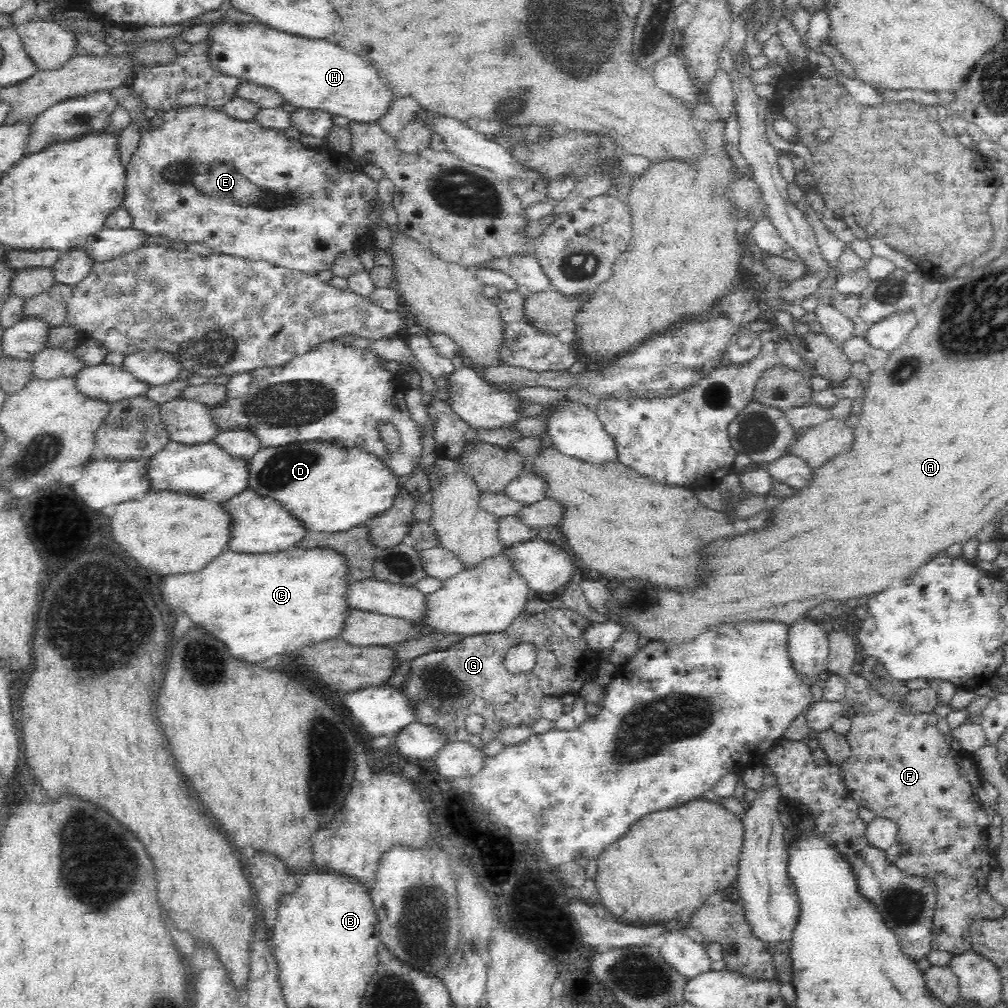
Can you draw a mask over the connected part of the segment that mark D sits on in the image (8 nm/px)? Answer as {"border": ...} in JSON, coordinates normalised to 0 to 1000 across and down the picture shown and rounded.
{"border":[[[308,437],[259,444],[248,455],[248,480],[260,492],[277,496],[306,527],[343,528],[385,506],[399,486],[395,471],[358,442]]]}

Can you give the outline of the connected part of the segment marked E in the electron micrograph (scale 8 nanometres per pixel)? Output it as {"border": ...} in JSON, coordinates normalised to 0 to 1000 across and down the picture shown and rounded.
{"border":[[[190,103],[185,105],[176,105],[175,107],[170,107],[170,109],[164,113],[163,115],[163,123],[156,127],[148,126],[146,129],[143,129],[141,132],[141,137],[139,138],[137,147],[135,151],[132,151],[131,157],[128,159],[127,163],[124,165],[125,168],[125,185],[122,198],[122,205],[129,211],[129,214],[132,216],[132,225],[137,228],[141,228],[147,233],[150,234],[165,234],[165,236],[169,236],[169,238],[177,238],[181,240],[202,240],[210,246],[212,252],[216,253],[228,253],[232,255],[242,256],[246,259],[263,259],[267,262],[274,263],[275,265],[280,265],[283,267],[288,267],[291,269],[298,269],[306,271],[307,273],[313,273],[315,270],[319,270],[319,268],[327,268],[328,264],[332,262],[333,258],[341,251],[345,249],[353,250],[355,247],[361,246],[361,244],[367,244],[368,248],[373,245],[371,242],[371,224],[377,220],[377,218],[381,217],[377,214],[377,210],[373,208],[373,204],[367,204],[367,202],[371,202],[371,198],[373,198],[374,192],[374,181],[369,176],[365,175],[358,165],[351,164],[349,162],[347,155],[344,152],[337,152],[333,149],[330,149],[325,144],[321,145],[320,142],[317,143],[316,146],[308,147],[304,145],[297,138],[288,138],[284,137],[284,133],[280,129],[274,129],[273,127],[264,127],[260,126],[260,124],[254,122],[253,120],[238,120],[233,119],[232,117],[226,115],[224,111],[222,111],[220,106],[210,106],[210,105],[202,105],[201,103]]]}

